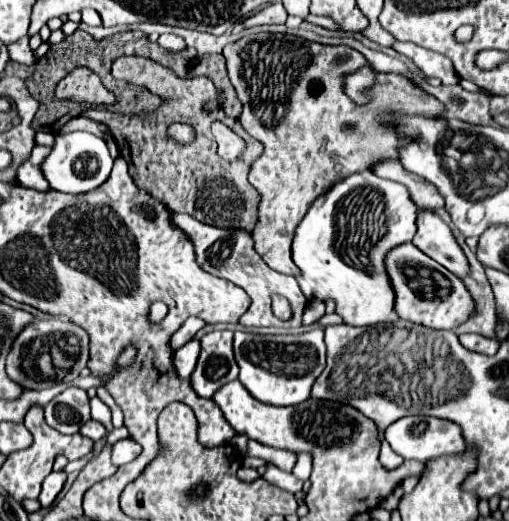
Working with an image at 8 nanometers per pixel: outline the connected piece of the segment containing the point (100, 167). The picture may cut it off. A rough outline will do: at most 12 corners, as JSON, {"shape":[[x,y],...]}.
{"shape":[[57,134],[43,176],[51,190],[85,194],[111,174],[105,140]]}

